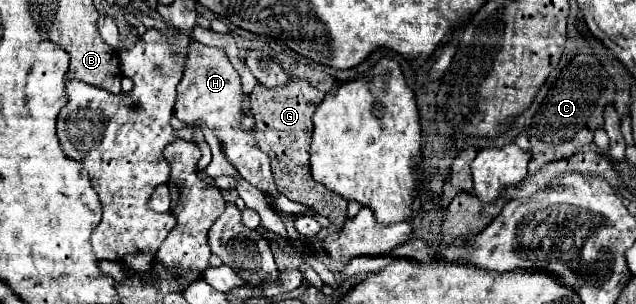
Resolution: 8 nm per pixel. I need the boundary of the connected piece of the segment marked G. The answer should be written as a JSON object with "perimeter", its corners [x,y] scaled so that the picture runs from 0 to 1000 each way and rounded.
{"perimeter":[[[456,253],[456,266],[443,286],[421,293],[415,280],[403,280],[393,339],[396,339],[396,378],[403,391],[403,464],[409,470],[409,490],[415,490],[428,523],[428,556],[434,576],[434,609],[443,641],[450,641],[456,661],[484,674],[497,688],[506,714],[519,720],[522,740],[538,740],[544,720],[544,674],[547,661],[494,595],[487,576],[484,543],[484,490],[487,490],[487,451],[491,451],[491,372],[509,306],[497,286],[491,286],[484,266],[472,253]]]}

